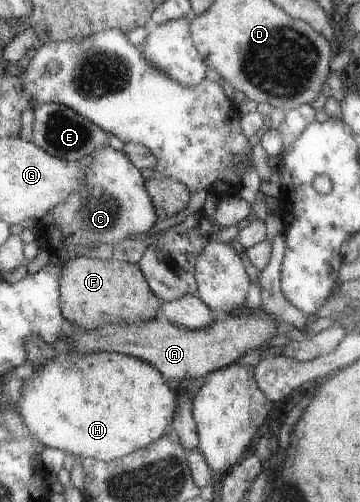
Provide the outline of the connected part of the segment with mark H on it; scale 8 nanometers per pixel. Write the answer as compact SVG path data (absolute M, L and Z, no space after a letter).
M65 352L65 354L57 354L57 358L51 358L49 364L41 366L37 372L33 370L33 374L29 378L25 378L19 385L19 396L16 400L16 410L20 414L20 420L25 426L25 431L33 435L43 447L59 448L68 456L79 456L83 458L93 458L94 461L115 460L115 458L121 458L123 454L129 454L129 452L135 452L137 448L145 446L150 442L156 441L169 427L171 417L175 408L175 394L169 390L165 378L149 364L137 360L137 358L129 358L129 356L123 356L123 354L109 354L109 352L95 352L95 354L79 354L79 352Z

